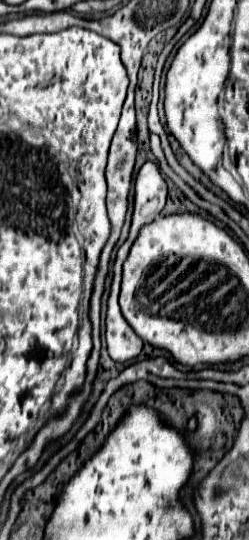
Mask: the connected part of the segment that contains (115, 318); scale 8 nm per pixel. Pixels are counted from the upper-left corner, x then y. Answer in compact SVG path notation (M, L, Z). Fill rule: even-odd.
M110 311L106 313L106 345L108 353L114 361L126 363L142 351L142 339L132 331L132 327L126 323L122 313Z

